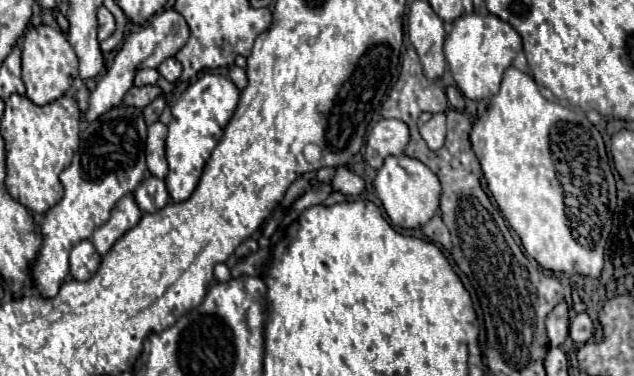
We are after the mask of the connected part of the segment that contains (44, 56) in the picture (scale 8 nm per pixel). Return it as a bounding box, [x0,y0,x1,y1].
[22,25,78,105]

